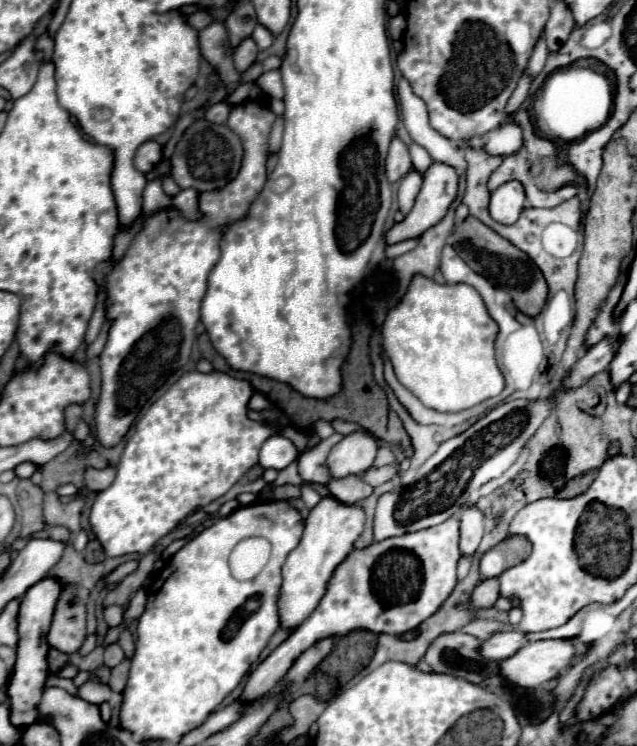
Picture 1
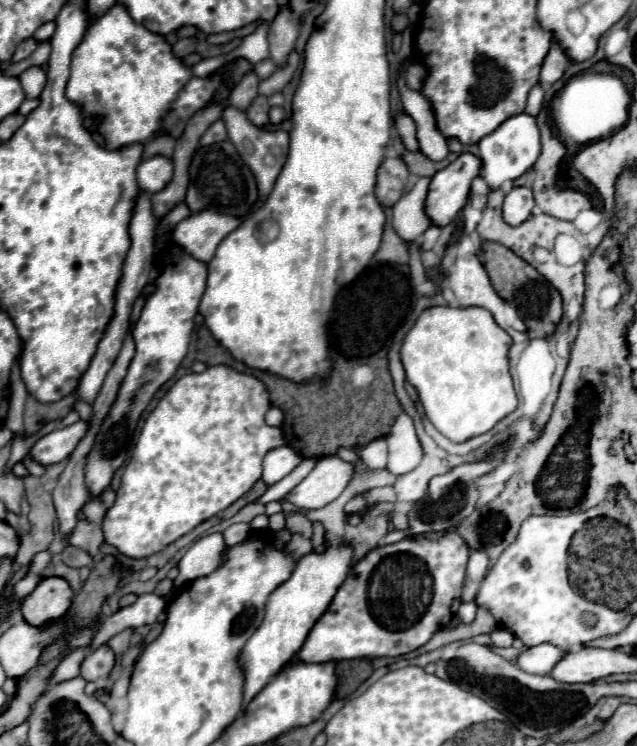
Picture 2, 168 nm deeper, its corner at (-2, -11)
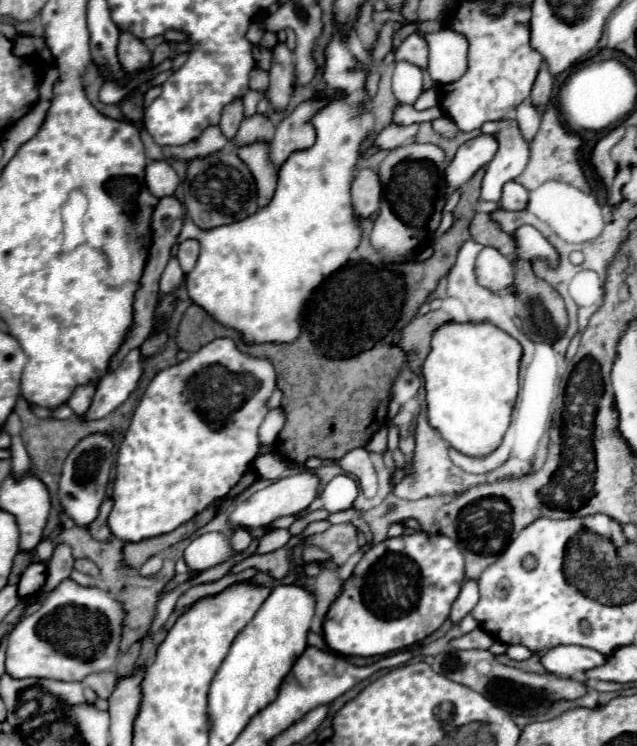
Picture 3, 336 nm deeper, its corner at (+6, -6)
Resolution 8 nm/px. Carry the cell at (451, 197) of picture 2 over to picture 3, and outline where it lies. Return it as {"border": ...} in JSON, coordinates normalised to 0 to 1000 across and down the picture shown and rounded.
{"border":[[[754,180],[744,188],[735,188],[722,196],[716,212],[700,225],[700,247],[703,260],[710,260],[716,252],[722,252],[728,244],[735,244],[747,228],[754,228],[760,220],[766,220],[782,201],[779,185],[772,180]]]}

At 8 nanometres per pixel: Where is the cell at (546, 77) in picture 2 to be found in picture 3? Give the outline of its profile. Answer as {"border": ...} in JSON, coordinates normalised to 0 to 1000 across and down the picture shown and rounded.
{"border":[[[851,86],[851,94],[848,94],[848,99],[845,99],[841,110],[838,110],[835,126],[832,126],[832,131],[829,131],[829,137],[832,137],[835,142],[848,145],[848,150],[857,147],[857,139],[860,139],[863,131],[867,131],[867,113],[870,113],[870,105],[867,105],[867,99],[860,97],[857,86]]]}

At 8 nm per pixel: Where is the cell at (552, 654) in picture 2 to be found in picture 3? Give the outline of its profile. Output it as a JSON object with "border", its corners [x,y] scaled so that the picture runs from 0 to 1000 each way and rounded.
{"border":[[[873,866],[848,885],[860,901],[882,909],[907,909],[920,898],[939,895],[954,887],[948,877],[917,866]]]}

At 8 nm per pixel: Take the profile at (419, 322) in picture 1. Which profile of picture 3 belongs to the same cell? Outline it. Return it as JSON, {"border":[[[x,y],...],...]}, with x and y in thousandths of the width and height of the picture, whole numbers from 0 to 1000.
{"border":[[[766,432],[697,434],[684,442],[678,472],[662,491],[672,563],[713,603],[760,614],[785,598],[813,531],[816,483],[819,464]]]}

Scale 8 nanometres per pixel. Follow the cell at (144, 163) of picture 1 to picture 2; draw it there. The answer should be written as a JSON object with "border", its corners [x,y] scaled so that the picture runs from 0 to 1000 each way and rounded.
{"border":[[[242,208],[235,213],[220,216],[214,227],[214,240],[217,240],[220,253],[239,261],[239,259],[254,256],[267,245],[270,232],[273,232],[270,216],[257,208]]]}

